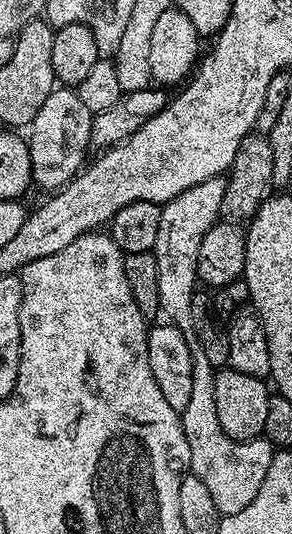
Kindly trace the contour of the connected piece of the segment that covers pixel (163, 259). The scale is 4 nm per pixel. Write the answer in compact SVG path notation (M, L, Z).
M219 177L200 181L192 189L184 189L167 203L161 204L160 233L156 233L153 252L156 257L156 270L160 272L160 311L167 315L173 326L186 332L188 349L192 353L192 393L188 405L181 411L184 437L188 437L190 471L204 481L216 509L223 517L240 513L260 493L268 465L272 465L276 448L269 439L259 437L248 443L237 443L224 429L220 429L220 417L216 417L216 397L214 396L214 368L204 357L200 341L192 331L192 297L196 294L198 283L198 254L204 233L220 219L220 201L224 201L225 178Z

